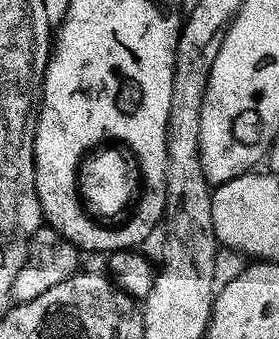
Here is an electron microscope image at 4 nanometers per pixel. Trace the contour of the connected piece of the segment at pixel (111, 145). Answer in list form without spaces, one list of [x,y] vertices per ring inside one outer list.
[[[98,136],[98,140],[90,140],[78,152],[78,160],[74,160],[74,204],[90,228],[98,228],[98,232],[126,228],[138,216],[142,200],[146,200],[146,168],[142,168],[142,156],[134,152],[130,140],[122,140],[122,136]]]

